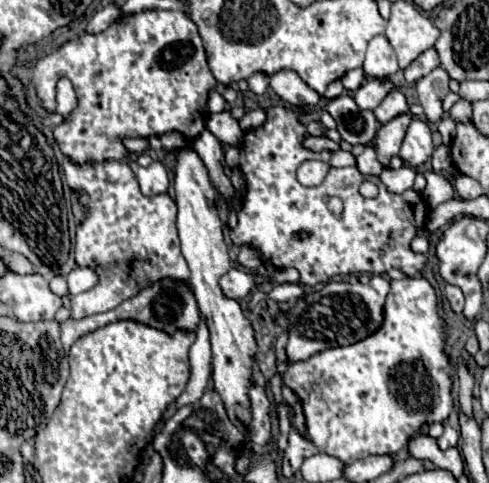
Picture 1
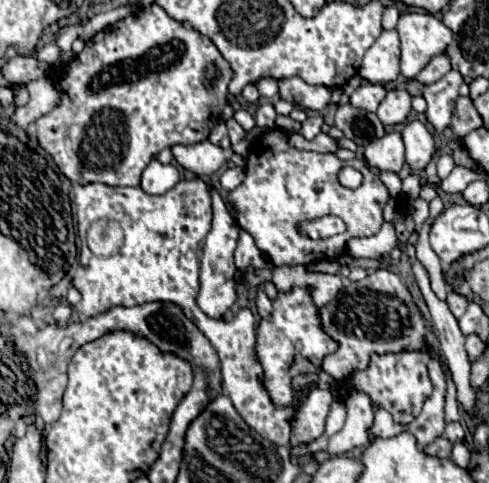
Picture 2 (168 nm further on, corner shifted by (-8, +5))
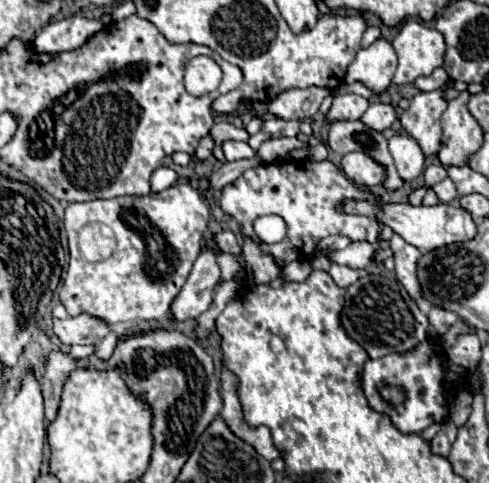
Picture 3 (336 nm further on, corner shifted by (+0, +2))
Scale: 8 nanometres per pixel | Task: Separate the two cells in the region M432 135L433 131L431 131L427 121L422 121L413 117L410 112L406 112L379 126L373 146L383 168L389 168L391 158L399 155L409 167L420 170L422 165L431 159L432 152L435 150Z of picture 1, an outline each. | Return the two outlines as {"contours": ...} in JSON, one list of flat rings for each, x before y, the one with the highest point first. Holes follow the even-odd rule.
{"contours":[[[406,112,379,126,373,146,383,168,389,168,391,158,399,155,406,131,413,118,410,112]],[[413,118,399,152,399,156,405,164,420,170,422,165,431,159,432,152,435,150,432,135,433,131,427,121]]]}

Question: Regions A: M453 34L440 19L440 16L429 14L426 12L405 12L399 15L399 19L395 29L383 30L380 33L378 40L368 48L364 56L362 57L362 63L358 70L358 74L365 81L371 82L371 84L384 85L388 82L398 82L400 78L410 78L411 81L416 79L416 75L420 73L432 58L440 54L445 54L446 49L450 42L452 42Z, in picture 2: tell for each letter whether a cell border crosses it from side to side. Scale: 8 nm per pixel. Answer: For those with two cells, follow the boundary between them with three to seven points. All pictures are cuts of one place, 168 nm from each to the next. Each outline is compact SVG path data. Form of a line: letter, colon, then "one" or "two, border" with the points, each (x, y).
A: two, border (395, 28), (400, 42), (400, 77)

